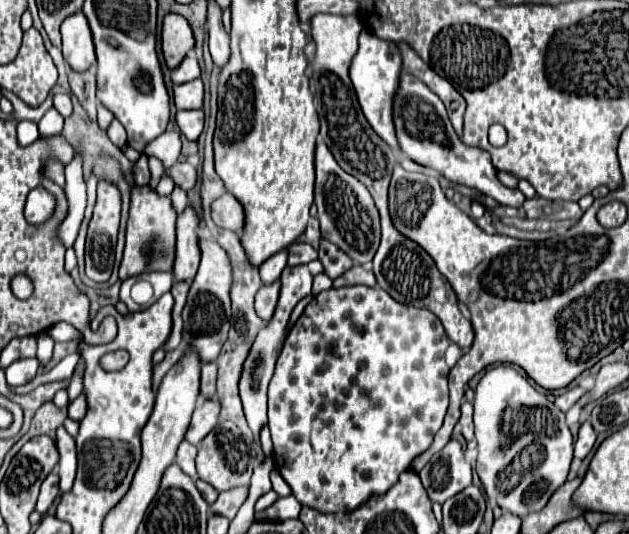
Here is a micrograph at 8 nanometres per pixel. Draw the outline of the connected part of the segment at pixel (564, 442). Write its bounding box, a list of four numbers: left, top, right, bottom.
[474,364,574,518]

